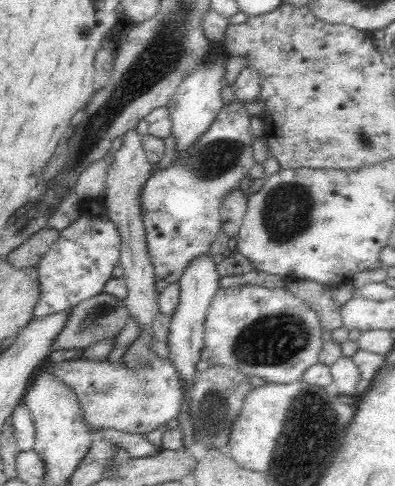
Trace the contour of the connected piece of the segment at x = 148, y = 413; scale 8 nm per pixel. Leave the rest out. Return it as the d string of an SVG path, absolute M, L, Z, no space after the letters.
M154 356L149 361L149 365L145 365L143 369L137 369L137 371L128 371L120 361L109 364L107 358L99 361L99 363L79 359L79 361L67 361L67 363L46 361L45 364L45 368L49 372L53 372L55 376L61 378L67 386L77 392L83 414L85 414L85 420L87 420L91 431L94 432L94 437L97 436L96 430L100 427L113 427L113 429L119 431L145 434L157 429L160 425L165 425L165 423L173 425L177 420L177 415L181 413L181 407L183 407L183 401L185 401L185 382L177 371L177 367L173 366L171 360L158 356Z

